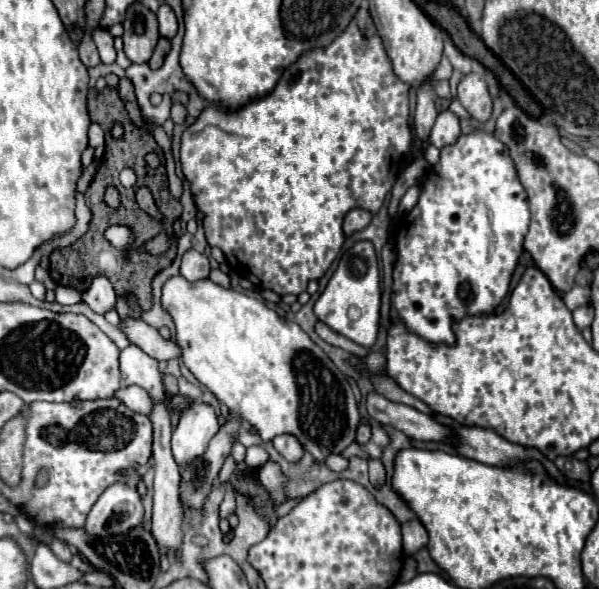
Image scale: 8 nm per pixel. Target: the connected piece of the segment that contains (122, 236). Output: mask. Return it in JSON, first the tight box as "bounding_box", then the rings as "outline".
{"bounding_box":[104,226,134,248],"outline":[[[110,226],[110,228],[104,232],[104,238],[106,238],[108,242],[118,242],[118,246],[126,242],[127,248],[134,241],[132,231],[125,226]]]}

